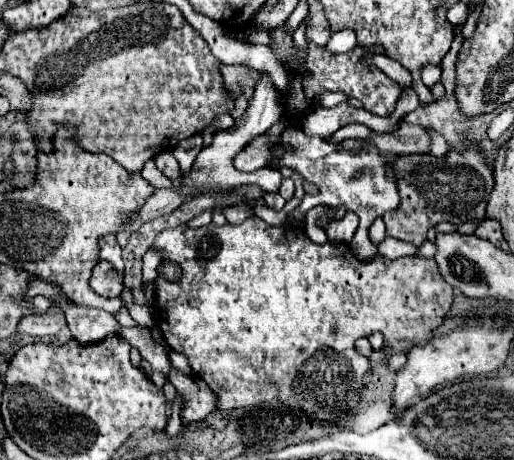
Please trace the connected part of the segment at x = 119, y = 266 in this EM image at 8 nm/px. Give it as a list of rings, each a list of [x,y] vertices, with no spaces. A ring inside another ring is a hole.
[[[108,234],[108,236],[102,236],[98,240],[98,248],[100,248],[100,258],[104,260],[110,260],[114,270],[124,274],[124,262],[122,262],[122,256],[120,256],[120,246],[116,242],[116,236],[114,234]]]

